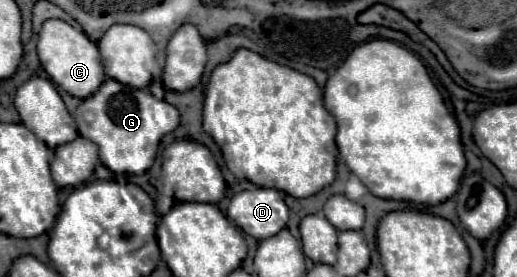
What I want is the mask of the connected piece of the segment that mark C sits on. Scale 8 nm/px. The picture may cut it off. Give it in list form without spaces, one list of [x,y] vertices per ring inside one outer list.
[[[48,19],[42,25],[40,39],[38,39],[38,57],[48,73],[48,77],[62,87],[66,93],[86,99],[98,91],[98,87],[104,81],[104,69],[102,69],[102,59],[98,55],[96,43],[92,43],[82,31],[74,29],[66,21],[60,19]]]

